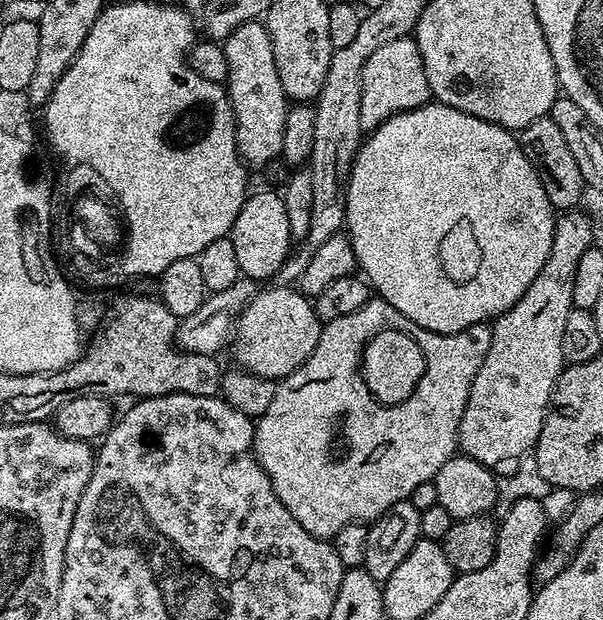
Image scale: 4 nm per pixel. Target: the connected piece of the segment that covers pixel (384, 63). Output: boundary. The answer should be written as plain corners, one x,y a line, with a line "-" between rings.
411,35
398,38
382,46
362,70
362,106
360,107
360,127
371,130
386,122
392,116
411,108
420,108
429,103
428,79
415,39

